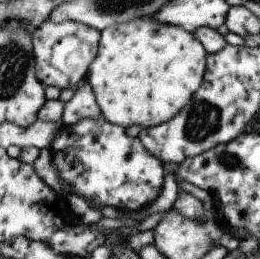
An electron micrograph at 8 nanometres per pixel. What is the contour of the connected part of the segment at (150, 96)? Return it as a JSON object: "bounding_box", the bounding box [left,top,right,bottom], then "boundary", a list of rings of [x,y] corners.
{"bounding_box":[85,20,207,128],"boundary":[[[132,20],[101,29],[96,57],[90,62],[85,81],[92,88],[101,117],[106,121],[123,128],[129,125],[148,128],[168,121],[189,103],[203,82],[207,55],[192,32],[154,20]]]}

